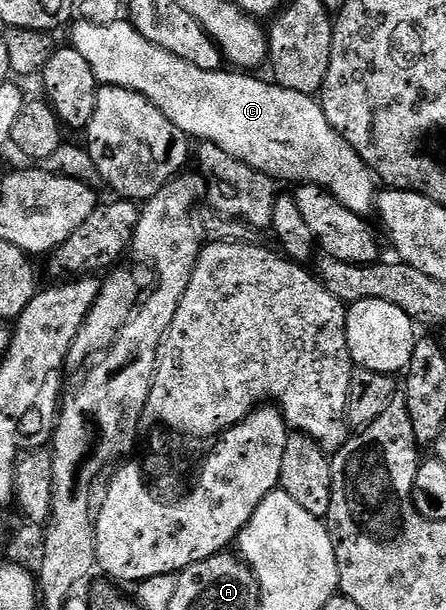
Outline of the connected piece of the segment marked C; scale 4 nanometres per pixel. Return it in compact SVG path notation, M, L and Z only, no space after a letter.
M80 20L71 30L71 49L82 52L100 86L117 86L146 96L189 139L217 145L273 180L318 186L354 214L373 213L372 171L326 120L313 95L263 82L248 72L198 68L150 44L128 20L101 26Z

